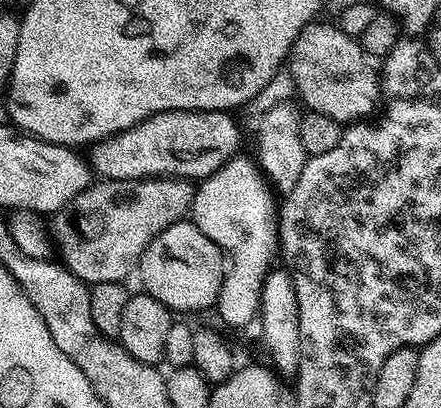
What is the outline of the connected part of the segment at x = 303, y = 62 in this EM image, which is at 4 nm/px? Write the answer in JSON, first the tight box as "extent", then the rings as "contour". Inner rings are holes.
{"extent":[287,21,381,124],"contour":[[[316,21],[310,23],[294,39],[288,55],[287,70],[294,79],[296,96],[306,104],[308,110],[319,112],[327,117],[333,117],[340,124],[348,124],[366,118],[375,107],[381,97],[381,85],[379,75],[372,60],[363,52],[358,40],[350,37],[339,28],[338,24],[322,23]]]}

